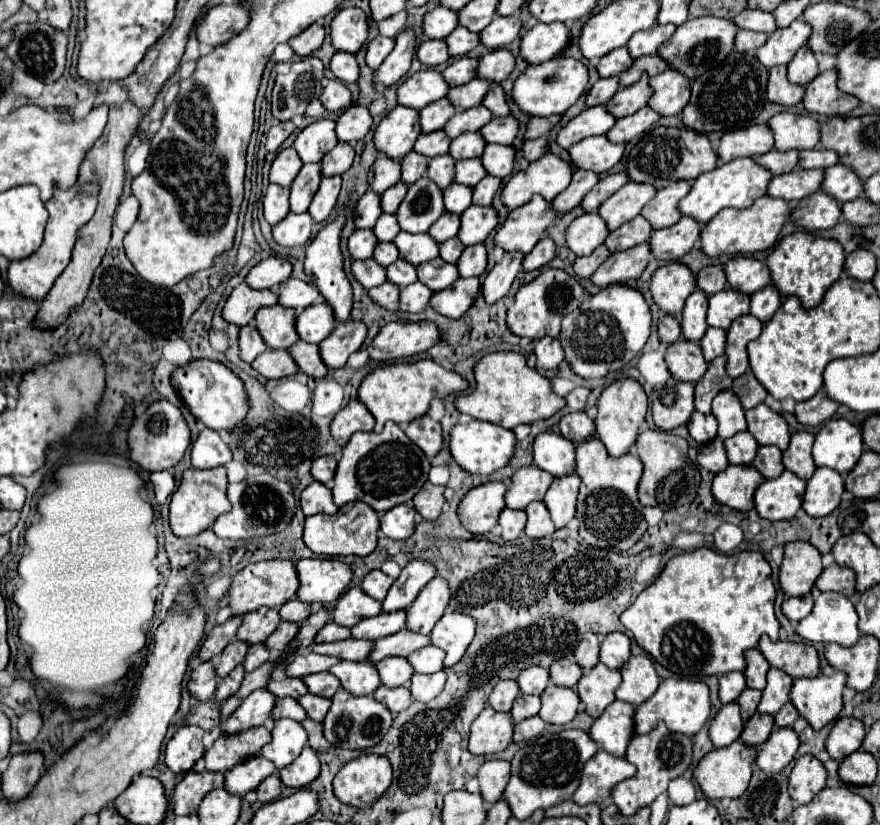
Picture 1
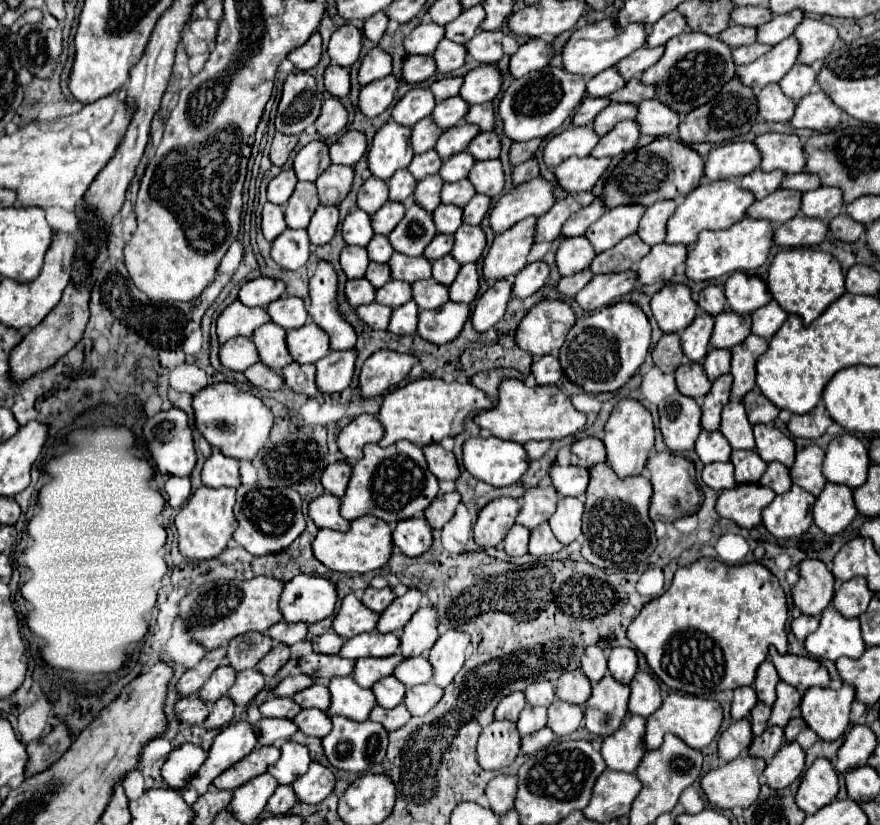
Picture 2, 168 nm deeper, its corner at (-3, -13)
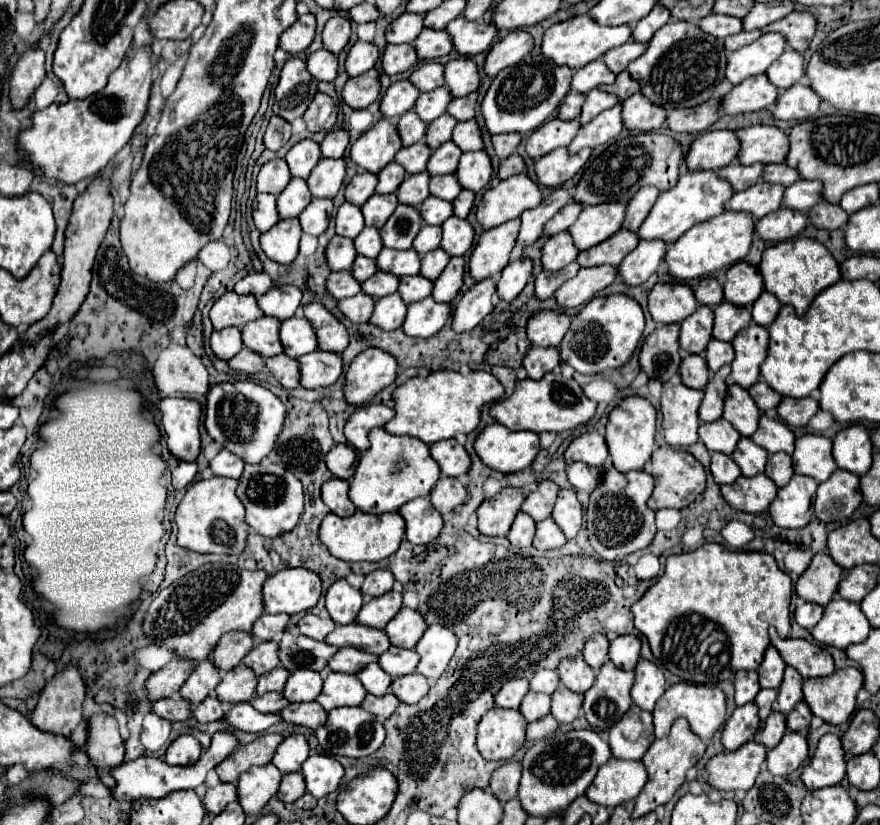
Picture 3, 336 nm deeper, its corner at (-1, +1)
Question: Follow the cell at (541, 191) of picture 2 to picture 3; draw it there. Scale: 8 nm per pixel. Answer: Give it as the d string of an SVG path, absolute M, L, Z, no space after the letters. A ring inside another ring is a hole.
M526 174L510 176L496 188L486 190L476 208L476 220L484 230L496 228L512 218L518 218L524 210L536 208L542 202L540 188Z

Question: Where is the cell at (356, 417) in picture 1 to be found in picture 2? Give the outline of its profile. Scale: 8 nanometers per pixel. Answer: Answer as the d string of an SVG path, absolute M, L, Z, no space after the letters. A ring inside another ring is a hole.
M362 414L342 428L338 436L338 450L350 462L356 462L362 458L362 448L370 442L380 442L382 436L384 436L384 428L380 426L378 418L370 414Z

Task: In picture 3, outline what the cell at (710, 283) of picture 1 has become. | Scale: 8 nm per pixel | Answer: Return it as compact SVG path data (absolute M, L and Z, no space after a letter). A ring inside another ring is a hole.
M706 276L700 280L696 292L694 292L696 300L700 304L706 304L706 306L718 306L722 300L724 300L724 294L722 294L722 286L716 282L716 278L712 276Z

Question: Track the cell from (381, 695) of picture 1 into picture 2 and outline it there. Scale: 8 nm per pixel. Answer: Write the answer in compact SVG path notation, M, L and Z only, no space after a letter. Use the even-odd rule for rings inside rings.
M378 704L372 708L372 712L370 712L370 718L374 720L374 722L380 722L380 724L384 724L384 728L388 730L388 732L392 732L392 730L398 730L398 728L402 728L412 716L410 716L410 712L408 712L408 708L404 708L404 704L398 704L396 708L380 708Z

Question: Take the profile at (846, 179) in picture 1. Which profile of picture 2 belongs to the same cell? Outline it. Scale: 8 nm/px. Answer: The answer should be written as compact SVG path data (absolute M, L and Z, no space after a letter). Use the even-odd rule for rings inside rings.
M820 186L802 196L802 214L804 216L820 216L820 220L832 220L846 212L844 196L840 188Z

